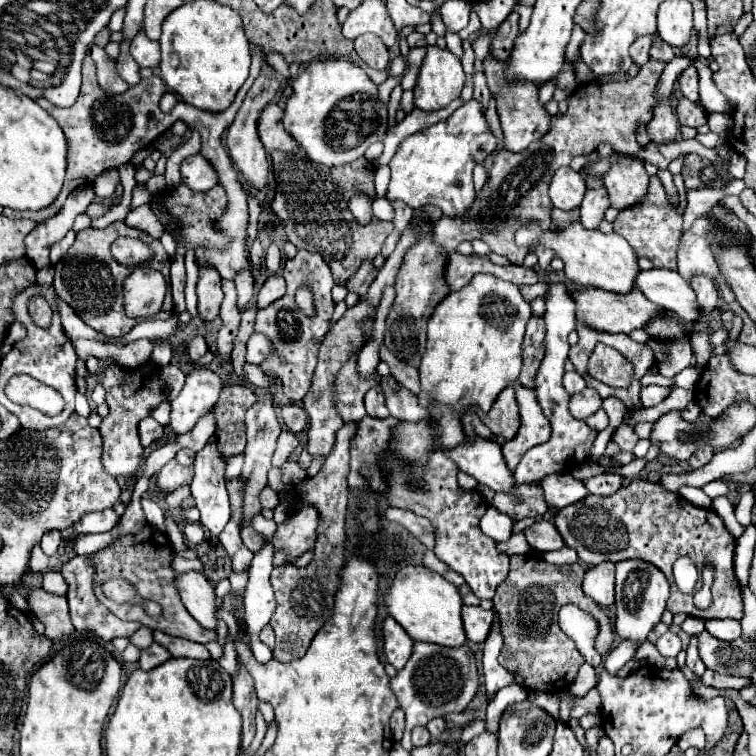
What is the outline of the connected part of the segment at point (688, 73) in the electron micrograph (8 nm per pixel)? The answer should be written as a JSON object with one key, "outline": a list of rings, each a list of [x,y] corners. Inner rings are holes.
{"outline":[[[687,67],[679,75],[677,87],[683,93],[683,97],[687,97],[689,101],[697,101],[699,99],[699,91],[697,91],[697,71],[695,71],[695,67]]]}

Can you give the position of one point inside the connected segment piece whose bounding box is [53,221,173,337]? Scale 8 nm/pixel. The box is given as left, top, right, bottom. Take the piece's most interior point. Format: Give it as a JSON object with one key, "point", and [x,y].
{"point":[88,278]}

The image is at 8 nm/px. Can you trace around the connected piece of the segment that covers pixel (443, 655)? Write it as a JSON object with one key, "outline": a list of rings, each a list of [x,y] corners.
{"outline":[[[415,643],[413,653],[407,665],[397,671],[391,679],[391,691],[395,693],[399,707],[405,711],[407,723],[399,745],[410,751],[413,749],[411,732],[415,725],[427,725],[431,719],[445,717],[453,711],[463,711],[471,699],[475,697],[479,687],[479,675],[475,665],[475,655],[469,645],[461,645],[457,649],[447,649],[435,643]]]}

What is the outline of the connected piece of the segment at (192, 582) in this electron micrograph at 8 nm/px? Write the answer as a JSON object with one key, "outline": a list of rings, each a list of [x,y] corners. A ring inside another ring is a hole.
{"outline":[[[199,571],[177,573],[177,591],[187,611],[207,629],[215,629],[215,591]]]}

